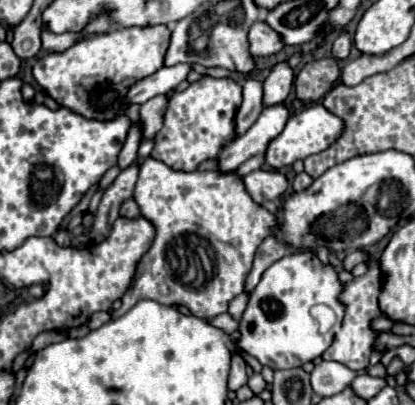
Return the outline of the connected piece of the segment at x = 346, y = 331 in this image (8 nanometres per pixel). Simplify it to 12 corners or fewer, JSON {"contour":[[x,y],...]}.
{"contour":[[379,261],[345,285],[347,311],[325,361],[365,369],[377,333]]}

